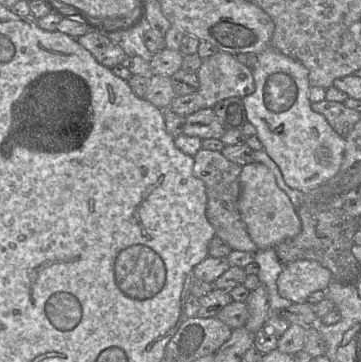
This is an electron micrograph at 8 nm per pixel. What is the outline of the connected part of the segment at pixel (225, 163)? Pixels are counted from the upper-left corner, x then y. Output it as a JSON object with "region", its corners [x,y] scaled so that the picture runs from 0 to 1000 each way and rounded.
{"region":[[[554,412],[535,436],[535,483],[568,508],[573,539],[571,599],[596,633],[598,652],[632,674],[643,691],[706,702],[715,685],[693,657],[662,588],[670,461],[634,445],[604,417]]]}

